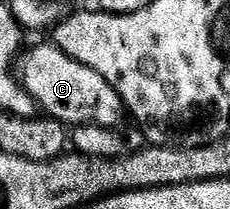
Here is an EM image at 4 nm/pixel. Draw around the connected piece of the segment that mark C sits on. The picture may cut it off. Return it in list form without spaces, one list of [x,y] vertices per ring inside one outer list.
[[[46,44],[34,50],[26,49],[19,62],[19,77],[25,91],[36,100],[38,107],[56,122],[64,122],[66,127],[76,128],[86,124],[98,126],[120,126],[127,111],[123,100],[99,76],[99,72],[91,72],[83,64],[71,60],[58,46]]]

